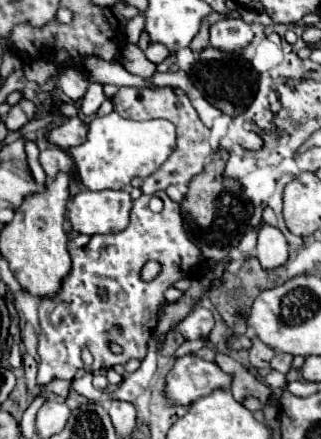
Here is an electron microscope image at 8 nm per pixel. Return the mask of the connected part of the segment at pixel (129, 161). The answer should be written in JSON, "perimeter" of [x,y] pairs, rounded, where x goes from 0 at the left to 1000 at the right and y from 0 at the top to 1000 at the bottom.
{"perimeter":[[[371,257],[296,267],[277,285],[277,308],[259,330],[215,335],[234,367],[240,403],[277,435],[396,431],[414,403],[464,403],[545,344],[545,285],[520,271],[408,276]]]}

